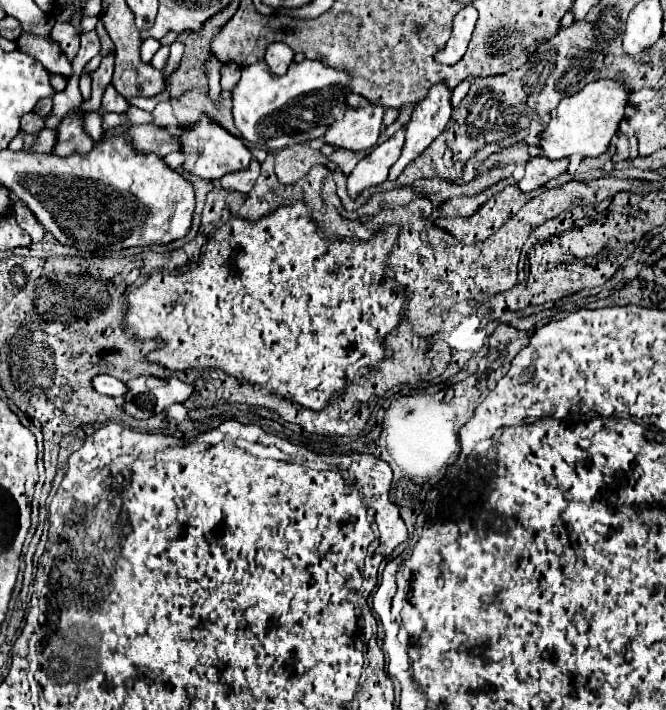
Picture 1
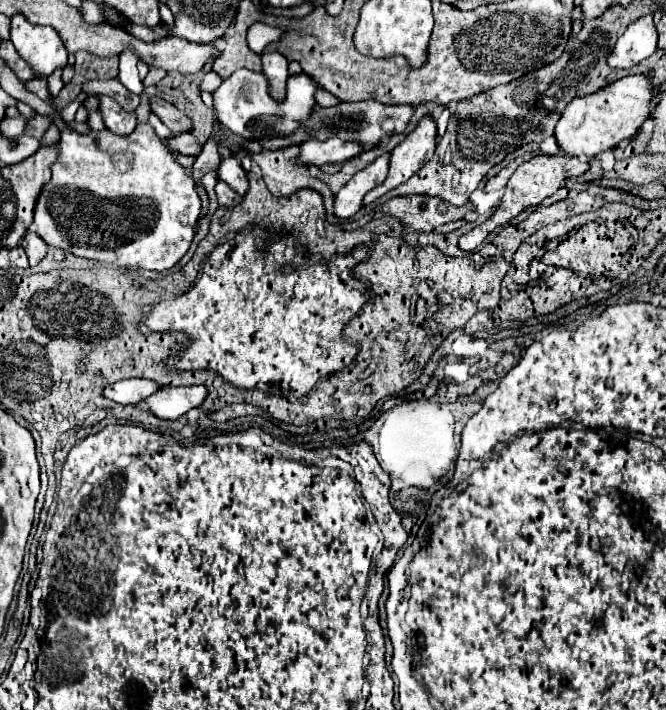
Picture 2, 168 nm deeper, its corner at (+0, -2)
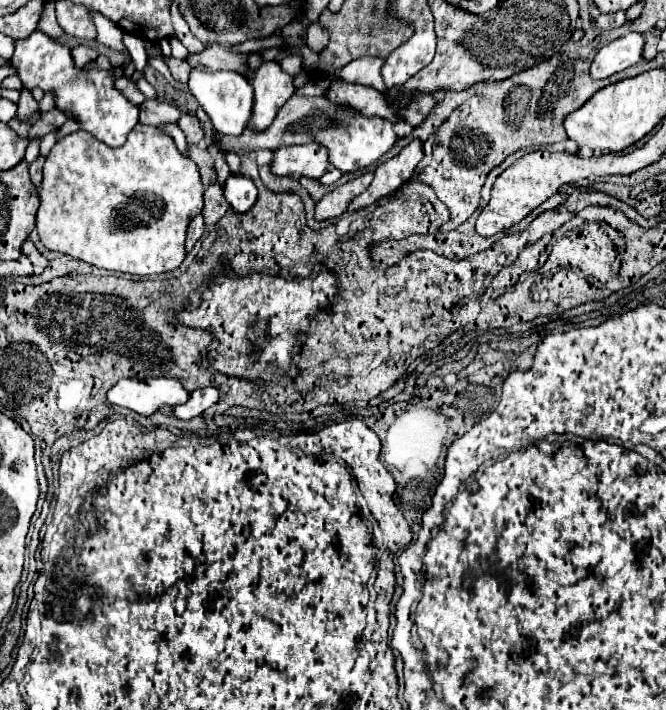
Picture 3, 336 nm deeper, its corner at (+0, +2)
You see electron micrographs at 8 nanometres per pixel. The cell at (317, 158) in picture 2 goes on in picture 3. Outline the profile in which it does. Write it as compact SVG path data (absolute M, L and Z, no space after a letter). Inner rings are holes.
M298 144L298 146L280 146L274 150L274 160L270 164L272 174L276 176L306 176L318 180L328 168L328 150L320 144Z

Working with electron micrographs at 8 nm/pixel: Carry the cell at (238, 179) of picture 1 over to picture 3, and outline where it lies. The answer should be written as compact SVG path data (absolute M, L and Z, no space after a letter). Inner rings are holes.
M218 182L210 184L208 190L204 192L204 210L202 210L202 218L204 218L204 224L206 228L214 226L222 216L224 212L228 210L228 202L224 198L224 190Z

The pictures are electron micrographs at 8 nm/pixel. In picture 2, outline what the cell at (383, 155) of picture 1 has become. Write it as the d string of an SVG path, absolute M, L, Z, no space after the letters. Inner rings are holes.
M384 152L382 156L378 156L366 168L356 172L348 180L348 184L336 194L334 214L338 218L352 218L362 208L364 196L372 188L380 186L380 182L384 182L384 178L388 176L388 158L390 158L390 152Z

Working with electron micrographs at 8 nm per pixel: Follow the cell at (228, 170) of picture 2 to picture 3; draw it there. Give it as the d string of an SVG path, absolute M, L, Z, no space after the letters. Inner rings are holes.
M230 176L224 184L224 196L230 204L230 208L238 214L248 212L258 196L258 190L254 186L254 182L246 176Z

